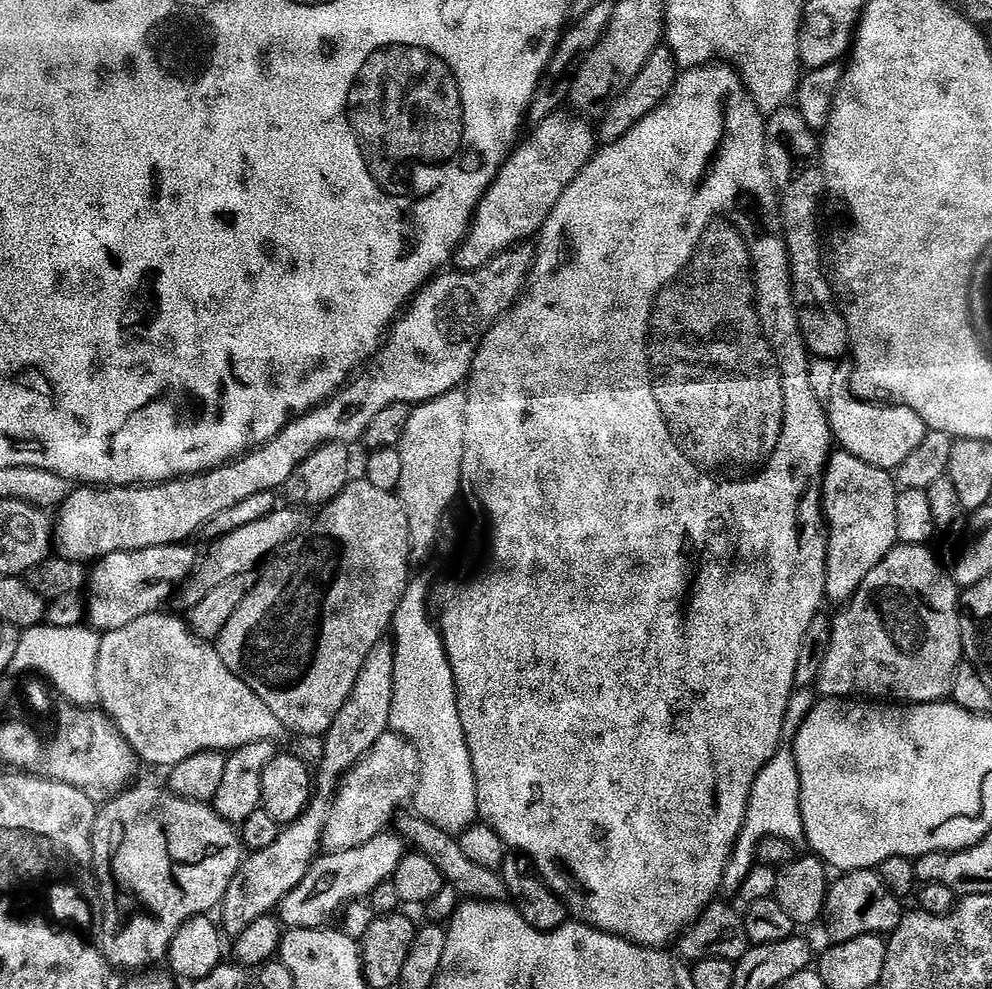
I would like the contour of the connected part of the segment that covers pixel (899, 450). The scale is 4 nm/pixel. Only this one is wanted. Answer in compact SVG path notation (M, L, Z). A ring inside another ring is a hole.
M840 398L833 399L827 405L828 427L832 429L835 443L843 451L854 454L854 458L862 458L875 468L894 470L922 442L926 431L922 418L914 414L904 404L893 403L893 408L871 408L868 404L860 404L848 416L848 404Z

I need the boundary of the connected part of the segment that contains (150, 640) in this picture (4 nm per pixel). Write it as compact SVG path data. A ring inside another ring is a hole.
M163 611L151 612L149 616L143 616L130 622L130 626L122 626L122 630L106 632L100 637L97 666L99 707L104 715L109 716L116 723L116 728L126 738L129 746L135 750L137 757L143 763L145 760L148 764L157 764L158 767L164 768L163 770L170 770L178 762L186 762L186 758L190 758L194 754L203 752L231 754L236 749L250 746L254 742L263 742L263 740L280 742L280 739L286 736L286 729L282 726L282 722L278 722L278 718L274 718L274 710L270 710L270 706L266 706L266 702L262 702L262 698L258 698L258 694L254 694L254 690L250 690L250 686L246 686L246 682L242 682L242 678L238 678L228 669L226 662L222 662L219 652L209 641L201 640L200 637L193 634L191 628L181 617L179 620L176 616L164 615Z

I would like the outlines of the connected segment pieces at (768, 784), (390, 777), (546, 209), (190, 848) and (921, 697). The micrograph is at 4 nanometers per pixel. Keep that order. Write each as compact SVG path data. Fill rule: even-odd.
M781 746L768 759L768 765L758 774L752 787L750 802L746 810L744 825L740 836L736 839L736 847L732 850L732 857L724 871L723 895L732 896L748 880L752 872L752 864L757 863L756 851L766 837L782 838L786 842L797 846L805 843L804 823L800 809L800 775L796 759L791 747Z
M387 731L378 738L378 742L358 761L344 776L336 795L330 801L328 817L324 826L324 839L322 848L325 853L341 852L342 850L354 850L359 844L365 844L381 835L384 828L393 821L397 810L413 799L416 788L420 785L420 755L411 740L401 736L399 732Z
M555 112L541 124L535 125L531 129L532 133L523 137L524 145L522 140L504 161L496 180L480 199L464 241L456 249L454 264L459 271L476 272L500 253L531 241L544 227L546 218L550 218L558 198L566 194L570 182L578 178L581 170L596 155L597 129L593 125L591 128L587 119L576 114L567 116L566 112Z
M129 787L127 790L115 795L107 801L97 811L96 821L94 822L94 834L92 835L92 867L96 873L98 881L98 891L108 904L112 907L112 913L105 915L102 920L103 927L108 927L108 932L112 935L112 940L116 944L104 944L102 951L104 959L108 961L113 969L132 968L128 970L148 970L167 957L170 950L170 942L174 934L178 932L184 923L195 916L207 916L213 910L219 909L224 902L224 895L228 892L230 882L236 876L236 871L240 868L246 856L246 849L240 843L240 833L237 825L228 820L224 820L217 814L215 807L211 803L199 804L196 800L187 800L181 796L176 796L172 792L160 788L136 788Z
M897 543L884 561L869 574L860 584L860 589L852 599L843 605L844 608L835 617L831 617L831 632L827 648L823 651L823 660L816 675L814 688L824 698L871 698L876 702L903 702L906 704L935 704L943 701L952 691L952 680L956 676L956 667L964 660L960 614L962 611L962 592L957 581L940 565L938 557L931 547L922 544Z

